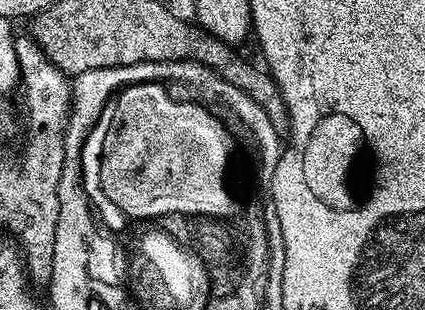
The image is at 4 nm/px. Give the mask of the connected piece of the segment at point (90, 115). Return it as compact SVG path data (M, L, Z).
M150 63L123 65L122 67L108 67L107 69L91 69L72 80L71 110L68 112L65 128L65 164L63 165L63 173L59 177L59 189L57 190L59 193L59 221L55 225L55 257L51 261L51 277L63 279L63 277L67 277L69 265L83 265L81 263L81 233L95 233L95 215L91 210L88 197L85 196L85 187L81 184L81 146L87 133L91 133L95 121L99 121L103 109L110 106L115 93L120 92L125 87L121 79L130 79L132 84L155 83L156 80L153 75L177 75L177 67L152 67Z

